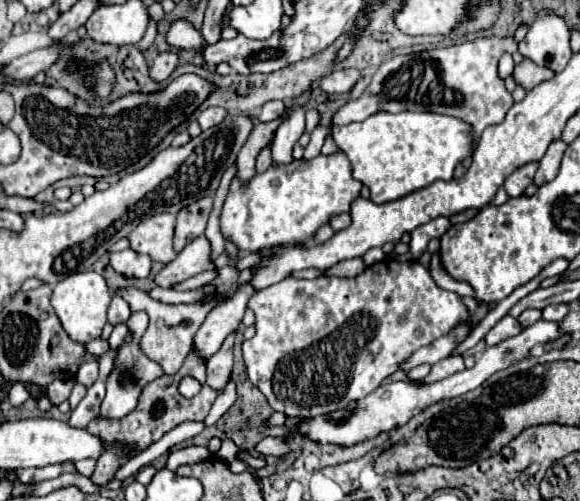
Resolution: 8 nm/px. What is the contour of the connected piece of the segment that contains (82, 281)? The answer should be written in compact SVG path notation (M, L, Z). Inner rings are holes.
M78 271L78 273L68 275L68 279L60 281L54 287L52 307L58 315L64 331L70 335L70 339L86 345L90 339L98 337L102 333L102 327L108 323L106 309L110 305L110 299L112 299L112 293L102 275L98 275L96 271Z

